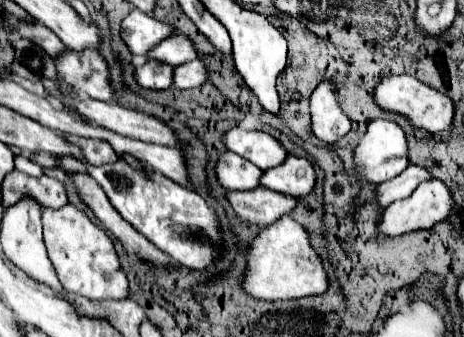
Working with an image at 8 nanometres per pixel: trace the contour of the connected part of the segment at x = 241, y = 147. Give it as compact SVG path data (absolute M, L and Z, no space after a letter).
M232 128L224 134L224 146L226 150L256 164L260 170L274 168L282 164L284 158L288 156L286 150L280 146L280 142L266 132L248 132Z

